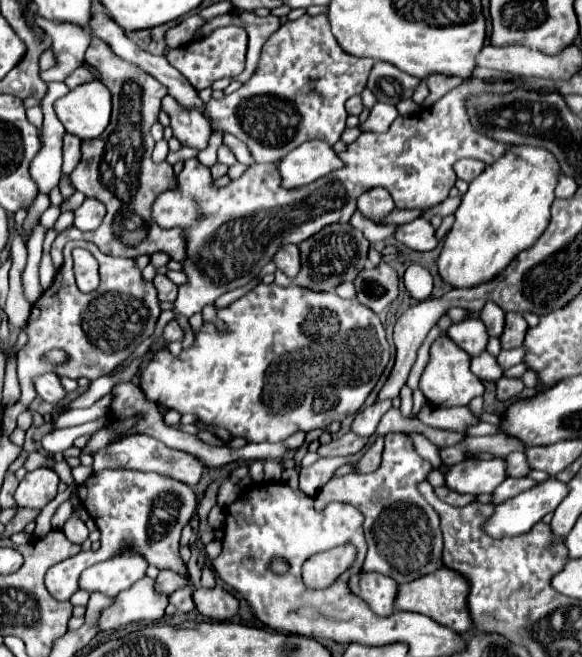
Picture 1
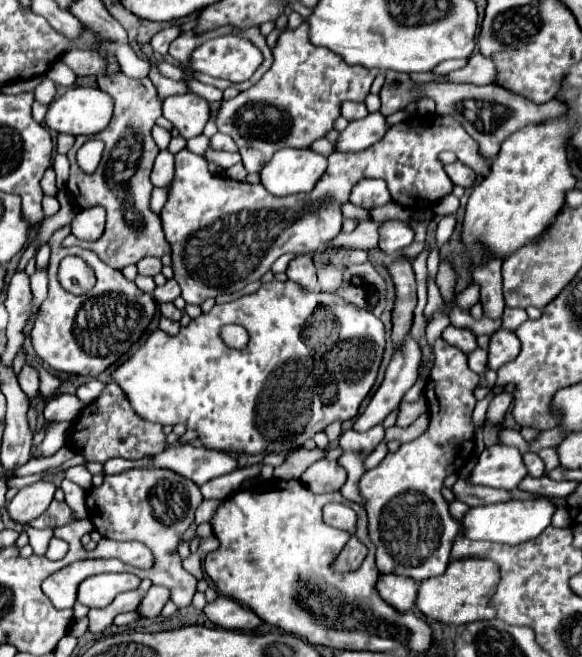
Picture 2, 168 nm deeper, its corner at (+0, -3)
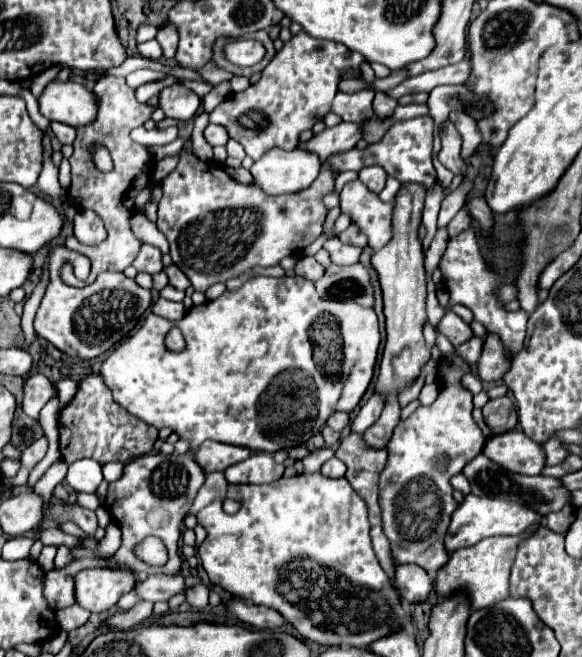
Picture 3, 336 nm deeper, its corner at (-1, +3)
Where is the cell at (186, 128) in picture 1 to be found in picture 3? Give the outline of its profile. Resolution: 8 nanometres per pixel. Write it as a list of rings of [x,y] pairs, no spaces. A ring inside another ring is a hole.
[[[172,84],[158,92],[158,106],[164,110],[168,118],[190,120],[196,116],[200,108],[200,98],[186,86]]]

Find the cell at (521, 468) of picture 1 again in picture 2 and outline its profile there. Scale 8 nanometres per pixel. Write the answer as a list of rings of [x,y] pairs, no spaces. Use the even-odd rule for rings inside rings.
[[[523,454],[523,462],[525,462],[525,466],[527,466],[529,476],[535,476],[535,478],[543,476],[545,464],[543,464],[543,460],[541,460],[537,454]]]

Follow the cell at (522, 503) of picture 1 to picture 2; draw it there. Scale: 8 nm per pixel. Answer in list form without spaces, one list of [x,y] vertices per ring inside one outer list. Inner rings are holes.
[[[531,498],[531,500],[509,500],[497,502],[491,506],[471,508],[463,518],[463,532],[471,540],[489,540],[503,544],[521,544],[527,540],[535,540],[549,524],[557,506],[547,498]]]

